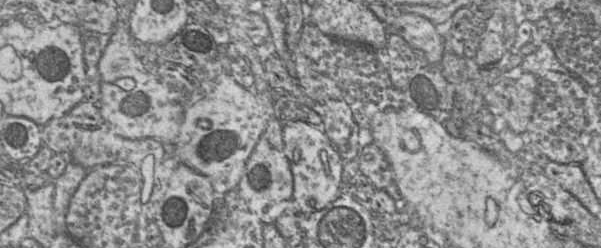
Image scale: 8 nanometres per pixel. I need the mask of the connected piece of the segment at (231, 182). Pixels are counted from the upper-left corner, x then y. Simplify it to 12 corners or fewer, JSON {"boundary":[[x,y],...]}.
{"boundary":[[230,73],[183,113],[174,155],[237,188],[269,111]]}

